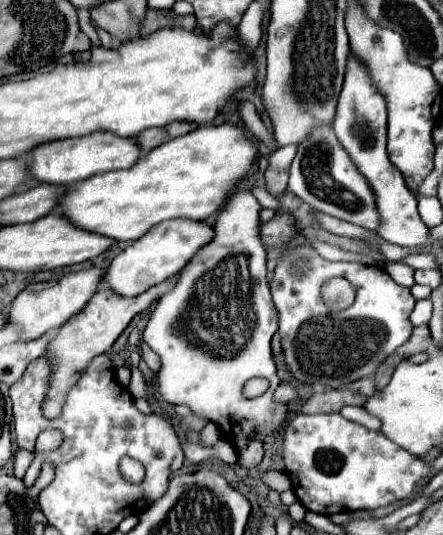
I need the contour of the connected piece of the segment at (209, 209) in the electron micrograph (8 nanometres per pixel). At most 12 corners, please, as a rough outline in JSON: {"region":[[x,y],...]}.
{"region":[[201,126],[127,170],[73,184],[53,212],[133,242],[205,220],[245,178],[253,140]]}

